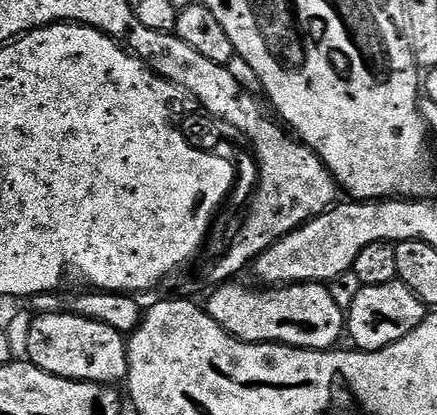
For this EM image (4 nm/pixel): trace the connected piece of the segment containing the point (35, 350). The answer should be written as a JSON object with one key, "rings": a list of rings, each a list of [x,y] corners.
{"rings":[[[41,312],[33,319],[28,360],[46,370],[46,374],[54,374],[58,378],[113,386],[128,379],[128,341],[125,333],[73,312]]]}

